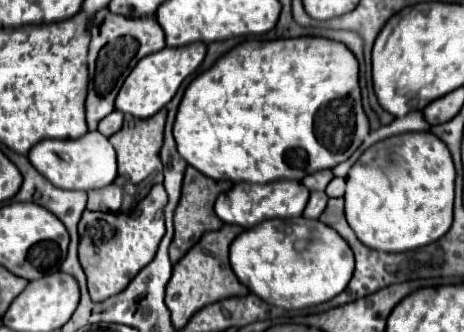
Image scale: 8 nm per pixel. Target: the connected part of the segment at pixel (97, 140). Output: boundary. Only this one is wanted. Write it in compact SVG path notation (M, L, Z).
M89 131L75 141L43 139L29 151L27 157L31 165L59 189L73 189L73 191L103 189L117 177L115 149L109 143L109 139L99 131Z

